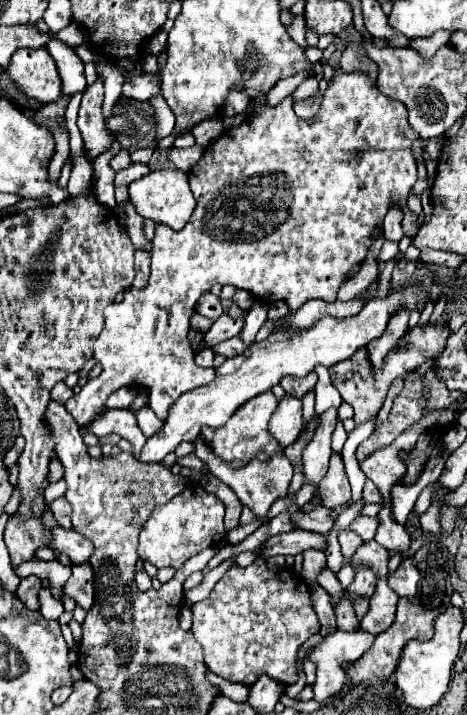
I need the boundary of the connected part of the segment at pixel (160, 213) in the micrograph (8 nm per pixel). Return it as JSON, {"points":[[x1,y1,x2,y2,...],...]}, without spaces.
{"points":[[176,168,146,174,140,180,132,182,128,186,128,192,130,192,130,202,136,206,136,212,142,218,148,218,156,224,170,226,172,230,182,230,196,208,196,200,188,186,188,174,184,170,176,170]]}

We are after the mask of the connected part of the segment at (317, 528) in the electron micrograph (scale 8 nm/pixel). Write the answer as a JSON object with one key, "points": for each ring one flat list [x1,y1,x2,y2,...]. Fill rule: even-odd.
{"points":[[316,508,312,514,308,514,308,518,300,518,300,528,320,534,330,534,330,530,334,528,334,518,330,516,330,510]]}

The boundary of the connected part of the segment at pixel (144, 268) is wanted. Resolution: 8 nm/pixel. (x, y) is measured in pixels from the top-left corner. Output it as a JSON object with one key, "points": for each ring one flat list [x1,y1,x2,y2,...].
{"points":[[136,250,136,278,134,278,134,288,144,288,150,278,150,256]]}

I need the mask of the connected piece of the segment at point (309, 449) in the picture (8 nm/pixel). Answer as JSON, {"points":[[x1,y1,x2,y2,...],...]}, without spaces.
{"points":[[326,410,318,416,318,426,314,428,310,442,302,450,302,466,306,482,318,484,324,478,332,456,330,438,336,428,336,422,338,422,338,410]]}

